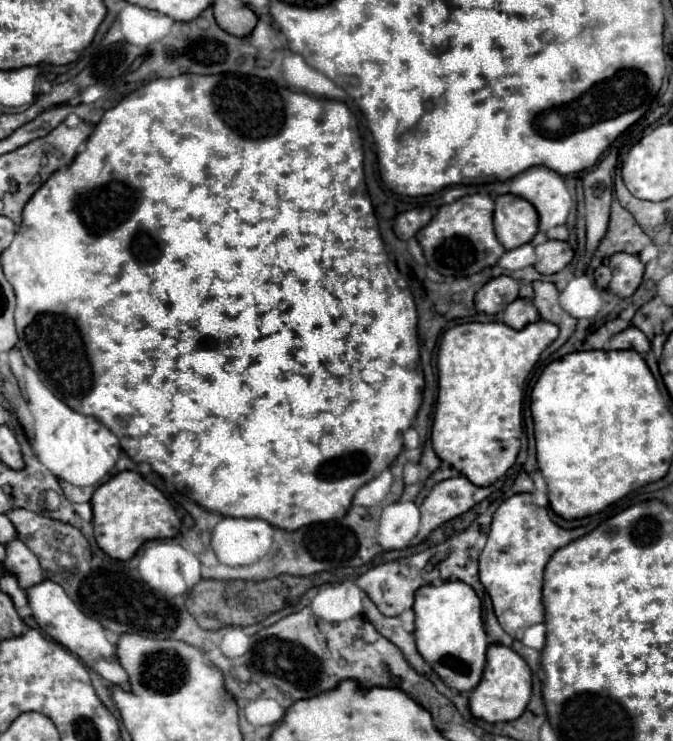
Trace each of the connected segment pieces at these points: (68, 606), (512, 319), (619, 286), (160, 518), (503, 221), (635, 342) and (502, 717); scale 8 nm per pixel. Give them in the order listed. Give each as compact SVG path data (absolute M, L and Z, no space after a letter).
M45 579L45 581L27 589L27 601L33 611L33 619L39 623L39 627L49 637L53 637L57 643L61 643L71 653L75 653L89 669L97 671L111 685L121 685L123 689L129 689L127 673L123 671L123 667L119 665L117 655L115 655L115 643L111 643L107 639L107 635L103 633L105 629L98 620L84 613L77 603L73 603L69 599L69 595L65 593L65 589L61 585L57 585L51 579Z
M515 299L507 309L503 311L503 321L511 325L513 329L523 329L529 323L535 323L539 319L539 313L535 305L529 299Z
M615 253L609 259L609 267L613 271L613 279L609 283L609 289L619 297L631 297L643 279L645 265L635 255Z
M121 471L107 483L99 485L91 497L91 507L97 545L111 559L119 561L129 561L145 541L173 539L181 529L181 521L167 497L135 471Z
M515 195L495 199L495 235L505 249L515 249L531 241L537 233L539 219L535 207Z
M631 325L625 331L611 337L609 349L633 349L639 355L645 355L649 351L649 339L645 337L645 333L641 329L635 329Z
M489 645L483 677L479 685L469 693L471 715L489 723L513 721L525 711L529 697L531 697L531 671L529 665L523 661L523 657L519 657L513 649L505 645Z

